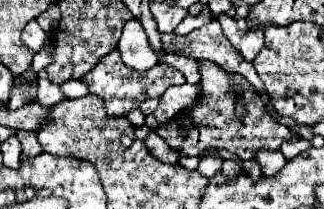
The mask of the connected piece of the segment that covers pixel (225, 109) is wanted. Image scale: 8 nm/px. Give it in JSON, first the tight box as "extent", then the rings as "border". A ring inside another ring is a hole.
{"extent":[156,61,300,161],"border":[[[198,61],[200,67],[200,89],[202,97],[198,97],[198,103],[194,103],[194,109],[188,109],[186,113],[180,113],[178,117],[162,123],[156,133],[168,141],[172,149],[176,149],[180,155],[192,155],[192,157],[202,157],[204,153],[210,153],[212,149],[226,149],[238,157],[252,159],[256,161],[256,151],[270,149],[276,151],[284,141],[298,141],[300,135],[294,133],[290,127],[276,123],[270,113],[264,109],[260,95],[254,91],[254,87],[238,73],[228,73],[222,67],[218,67],[212,61]],[[238,89],[240,95],[234,91]],[[240,101],[246,107],[244,115],[236,115],[236,103]],[[174,139],[180,143],[174,145]],[[182,143],[188,143],[188,151],[182,151]]]}

